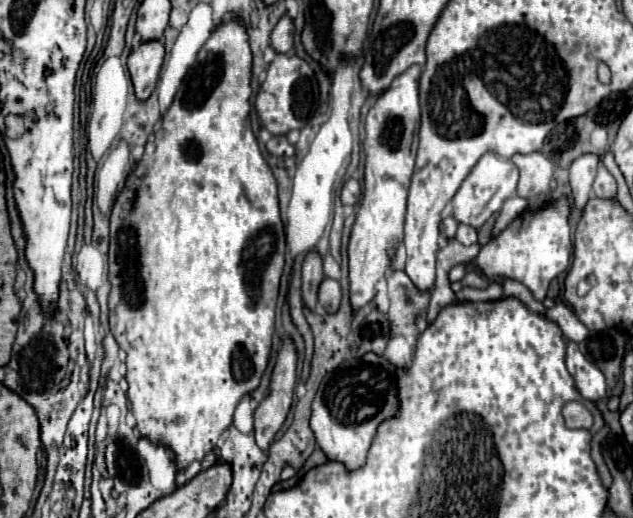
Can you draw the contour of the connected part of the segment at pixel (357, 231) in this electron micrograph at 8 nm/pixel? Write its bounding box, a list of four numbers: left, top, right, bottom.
[349,65,421,313]

